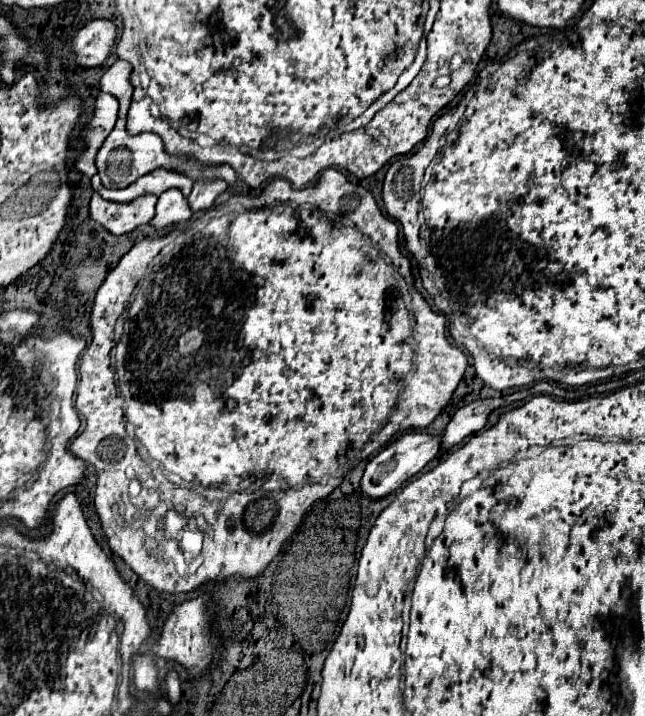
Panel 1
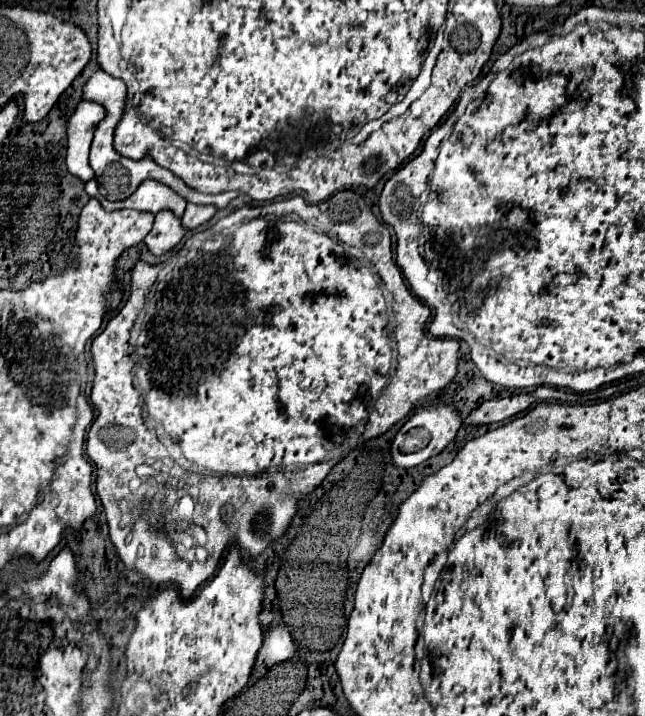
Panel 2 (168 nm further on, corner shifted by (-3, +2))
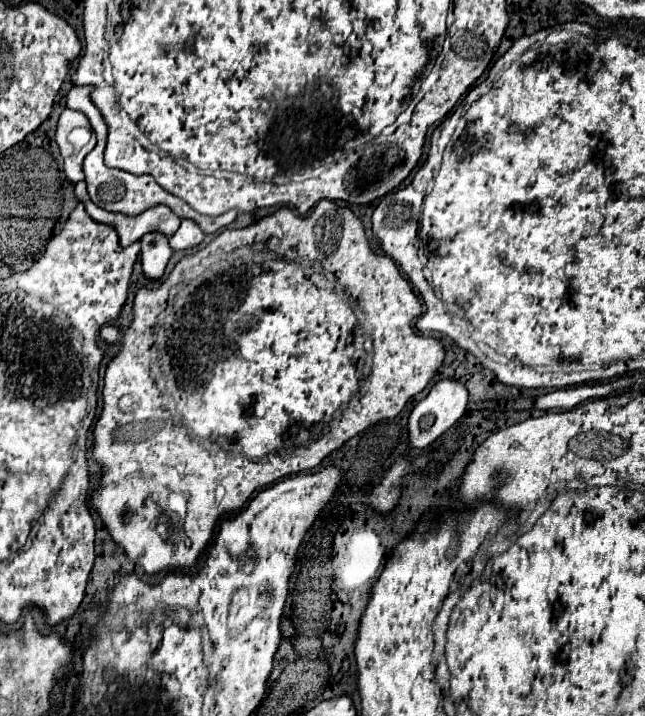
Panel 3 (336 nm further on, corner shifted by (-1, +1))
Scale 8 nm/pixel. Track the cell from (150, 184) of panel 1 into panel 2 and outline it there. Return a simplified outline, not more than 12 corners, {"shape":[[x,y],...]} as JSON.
{"shape":[[98,181],[84,185],[106,211],[136,209],[156,215],[160,209],[184,215],[186,201],[158,181],[144,181],[124,201],[106,201]]}

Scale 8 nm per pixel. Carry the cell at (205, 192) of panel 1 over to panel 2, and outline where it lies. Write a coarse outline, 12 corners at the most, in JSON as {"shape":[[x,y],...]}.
{"shape":[[186,207],[182,225],[186,231],[206,225],[216,207]]}

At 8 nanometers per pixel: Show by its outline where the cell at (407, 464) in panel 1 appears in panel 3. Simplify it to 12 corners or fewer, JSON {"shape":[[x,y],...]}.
{"shape":[[440,380],[408,418],[412,448],[426,448],[464,414],[468,392]]}

